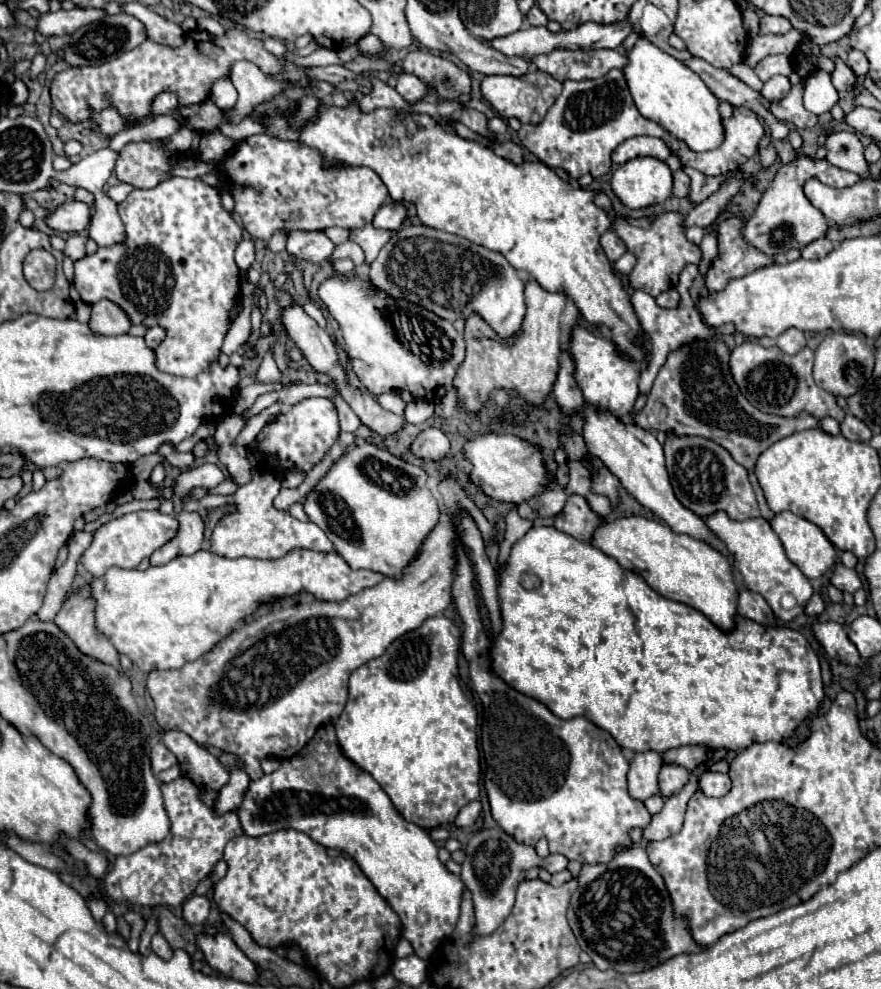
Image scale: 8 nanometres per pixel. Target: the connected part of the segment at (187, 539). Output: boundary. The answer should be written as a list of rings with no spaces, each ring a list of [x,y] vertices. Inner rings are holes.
[[[181,511],[175,515],[179,519],[177,535],[151,555],[151,565],[165,565],[179,555],[193,555],[203,545],[203,515]]]

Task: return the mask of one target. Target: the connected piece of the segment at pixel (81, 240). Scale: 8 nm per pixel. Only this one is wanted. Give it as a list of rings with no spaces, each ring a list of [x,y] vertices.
[[[71,235],[71,237],[67,239],[67,247],[65,247],[63,253],[69,255],[73,261],[85,257],[85,241],[87,241],[85,235]]]

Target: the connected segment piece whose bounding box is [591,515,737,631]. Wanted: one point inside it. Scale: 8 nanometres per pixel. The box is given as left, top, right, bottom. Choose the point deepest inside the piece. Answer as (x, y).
(680, 568)

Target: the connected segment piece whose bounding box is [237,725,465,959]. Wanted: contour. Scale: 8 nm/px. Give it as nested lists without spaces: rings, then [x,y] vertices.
[[[323,725],[309,741],[305,749],[295,757],[295,765],[283,765],[271,775],[263,775],[257,781],[251,781],[241,807],[237,809],[243,831],[249,837],[261,837],[281,829],[295,829],[309,835],[313,841],[323,847],[339,849],[353,857],[369,881],[377,887],[381,897],[391,905],[391,909],[401,919],[401,935],[413,945],[413,951],[421,959],[429,959],[437,945],[453,933],[453,925],[459,919],[459,903],[463,893],[463,881],[459,875],[447,871],[447,867],[437,859],[437,847],[431,841],[429,833],[409,821],[405,821],[389,795],[379,787],[379,783],[347,759],[337,743],[333,725]]]

